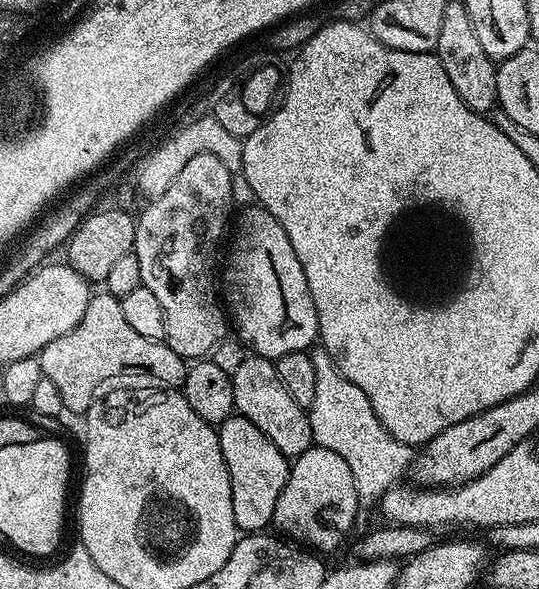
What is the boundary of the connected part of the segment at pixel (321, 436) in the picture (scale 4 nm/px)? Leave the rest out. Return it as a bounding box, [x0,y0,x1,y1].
[307,348,413,502]

